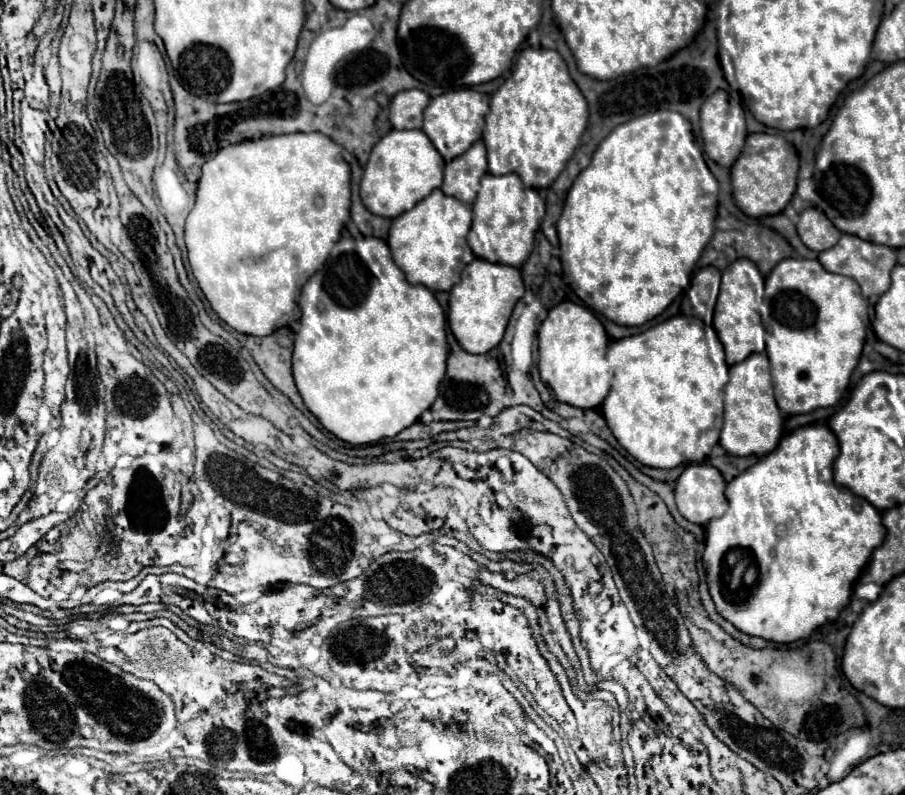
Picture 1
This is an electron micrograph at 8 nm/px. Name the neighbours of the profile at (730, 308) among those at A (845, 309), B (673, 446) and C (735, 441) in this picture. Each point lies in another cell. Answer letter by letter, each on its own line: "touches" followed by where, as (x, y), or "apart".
A: touches (766, 316)
B: touches (722, 345)
C: touches (747, 357)

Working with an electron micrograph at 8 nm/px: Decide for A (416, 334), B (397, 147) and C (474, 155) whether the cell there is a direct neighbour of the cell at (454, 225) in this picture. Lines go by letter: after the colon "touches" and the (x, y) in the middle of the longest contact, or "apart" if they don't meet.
A: touches (404, 272)
B: touches (417, 203)
C: touches (454, 197)

